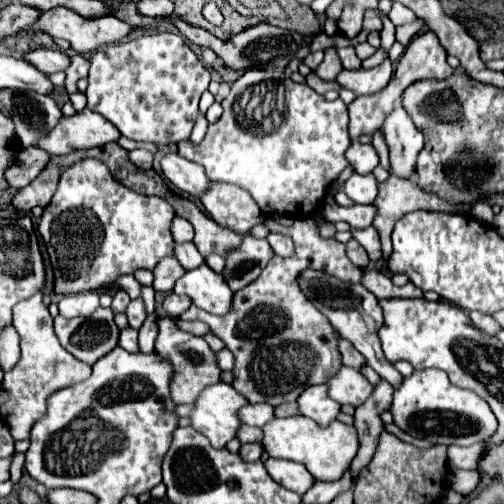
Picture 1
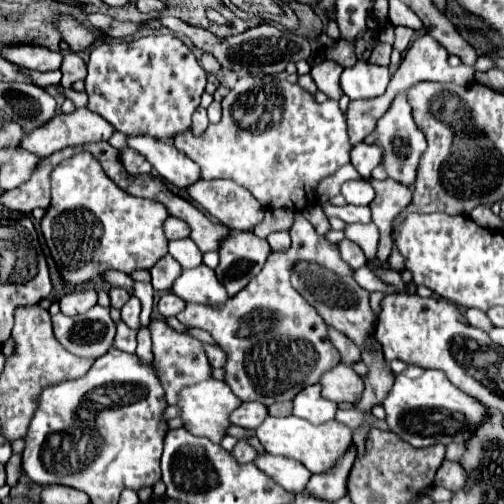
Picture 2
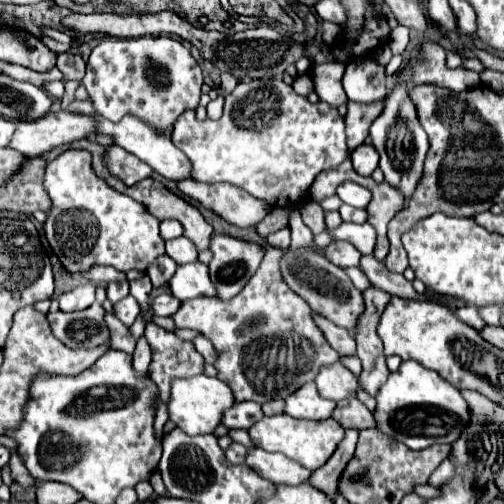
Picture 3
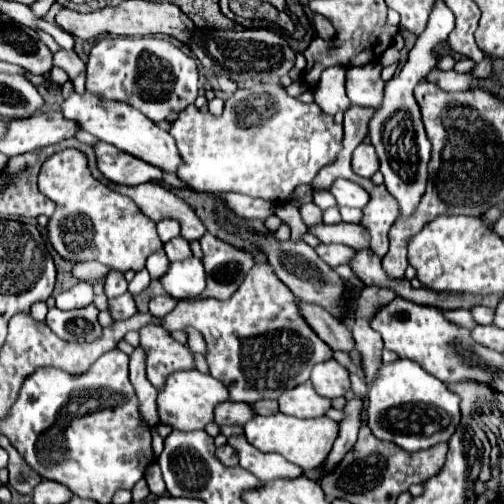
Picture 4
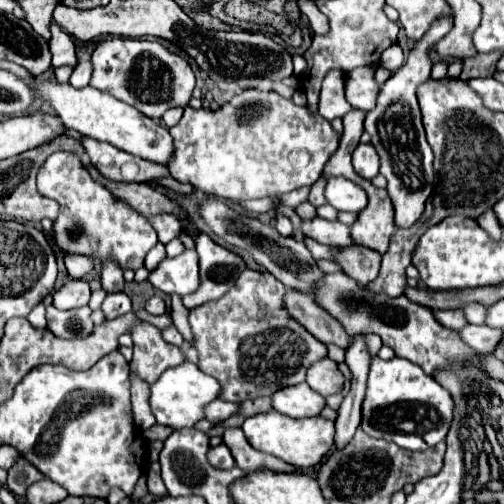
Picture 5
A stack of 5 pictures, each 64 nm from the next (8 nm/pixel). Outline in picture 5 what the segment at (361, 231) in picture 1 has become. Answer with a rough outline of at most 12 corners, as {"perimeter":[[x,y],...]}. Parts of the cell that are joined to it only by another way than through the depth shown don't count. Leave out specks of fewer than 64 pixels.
{"perimeter":[[324,218],[302,220],[304,236],[350,246],[350,226]]}

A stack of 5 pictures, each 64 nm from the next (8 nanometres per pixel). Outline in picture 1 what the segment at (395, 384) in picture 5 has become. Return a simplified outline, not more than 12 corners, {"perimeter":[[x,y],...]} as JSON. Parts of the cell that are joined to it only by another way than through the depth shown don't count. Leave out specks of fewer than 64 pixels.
{"perimeter":[[414,370],[394,390],[400,430],[470,446],[498,420],[440,370]]}

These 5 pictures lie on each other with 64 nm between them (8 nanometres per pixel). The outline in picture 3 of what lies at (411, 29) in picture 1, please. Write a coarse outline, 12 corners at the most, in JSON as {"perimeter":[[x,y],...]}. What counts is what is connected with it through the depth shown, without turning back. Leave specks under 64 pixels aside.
{"perimeter":[[409,29],[392,30],[389,46],[393,55],[402,54],[409,43]]}

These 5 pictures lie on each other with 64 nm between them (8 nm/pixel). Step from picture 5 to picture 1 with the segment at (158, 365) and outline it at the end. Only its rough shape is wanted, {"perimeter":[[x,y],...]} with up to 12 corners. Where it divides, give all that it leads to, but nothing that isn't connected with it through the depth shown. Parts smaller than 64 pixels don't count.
{"perimeter":[[158,318],[156,354],[174,366],[170,396],[190,404],[220,382],[208,344]]}

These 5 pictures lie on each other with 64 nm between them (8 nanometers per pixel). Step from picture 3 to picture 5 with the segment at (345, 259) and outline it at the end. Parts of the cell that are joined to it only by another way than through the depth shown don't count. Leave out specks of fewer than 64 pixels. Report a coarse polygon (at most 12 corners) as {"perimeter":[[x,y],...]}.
{"perimeter":[[305,238],[304,244],[312,256],[332,260],[328,246],[318,244],[312,238]]}

